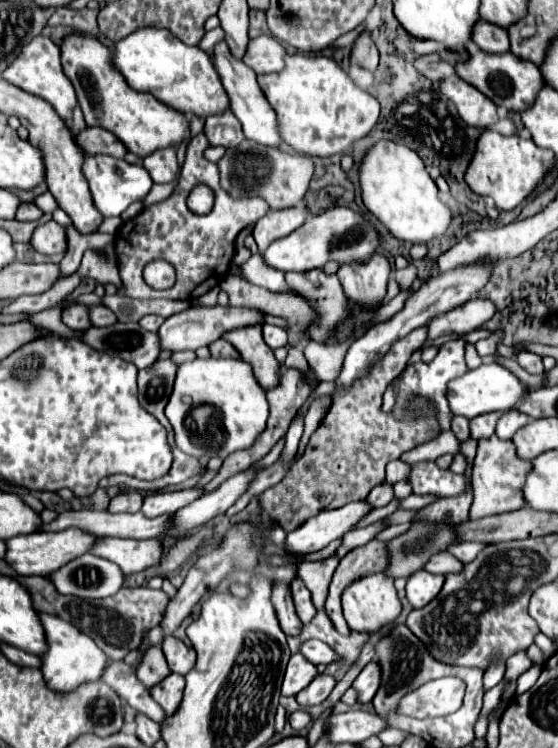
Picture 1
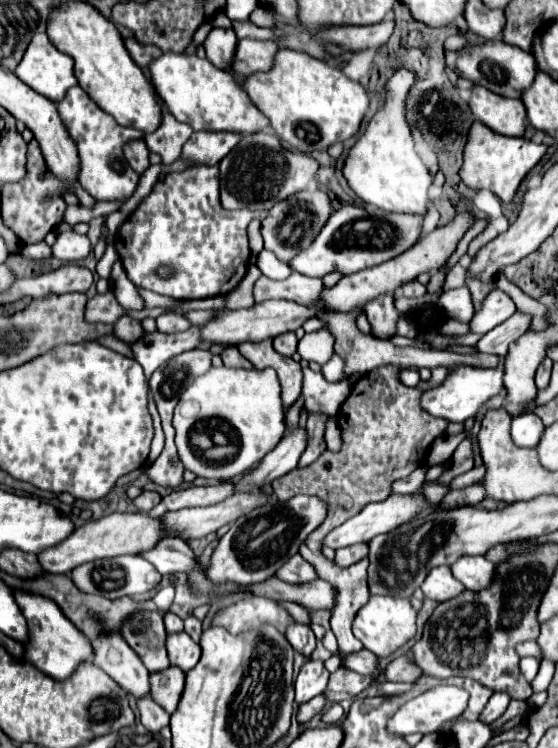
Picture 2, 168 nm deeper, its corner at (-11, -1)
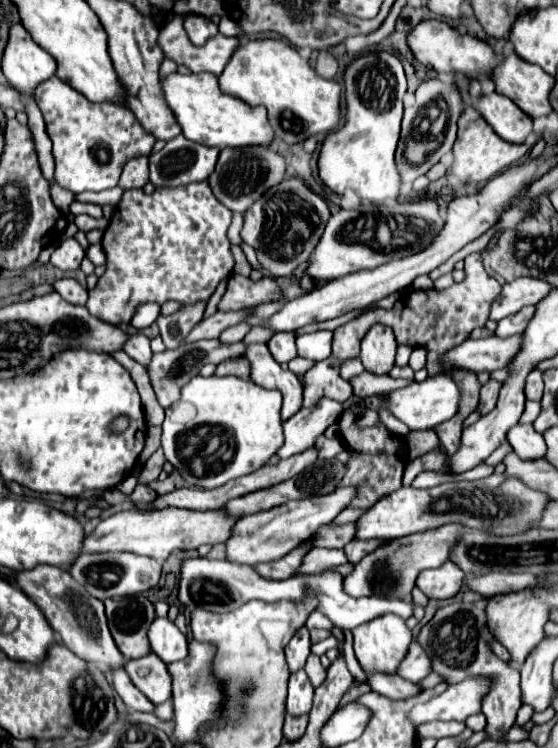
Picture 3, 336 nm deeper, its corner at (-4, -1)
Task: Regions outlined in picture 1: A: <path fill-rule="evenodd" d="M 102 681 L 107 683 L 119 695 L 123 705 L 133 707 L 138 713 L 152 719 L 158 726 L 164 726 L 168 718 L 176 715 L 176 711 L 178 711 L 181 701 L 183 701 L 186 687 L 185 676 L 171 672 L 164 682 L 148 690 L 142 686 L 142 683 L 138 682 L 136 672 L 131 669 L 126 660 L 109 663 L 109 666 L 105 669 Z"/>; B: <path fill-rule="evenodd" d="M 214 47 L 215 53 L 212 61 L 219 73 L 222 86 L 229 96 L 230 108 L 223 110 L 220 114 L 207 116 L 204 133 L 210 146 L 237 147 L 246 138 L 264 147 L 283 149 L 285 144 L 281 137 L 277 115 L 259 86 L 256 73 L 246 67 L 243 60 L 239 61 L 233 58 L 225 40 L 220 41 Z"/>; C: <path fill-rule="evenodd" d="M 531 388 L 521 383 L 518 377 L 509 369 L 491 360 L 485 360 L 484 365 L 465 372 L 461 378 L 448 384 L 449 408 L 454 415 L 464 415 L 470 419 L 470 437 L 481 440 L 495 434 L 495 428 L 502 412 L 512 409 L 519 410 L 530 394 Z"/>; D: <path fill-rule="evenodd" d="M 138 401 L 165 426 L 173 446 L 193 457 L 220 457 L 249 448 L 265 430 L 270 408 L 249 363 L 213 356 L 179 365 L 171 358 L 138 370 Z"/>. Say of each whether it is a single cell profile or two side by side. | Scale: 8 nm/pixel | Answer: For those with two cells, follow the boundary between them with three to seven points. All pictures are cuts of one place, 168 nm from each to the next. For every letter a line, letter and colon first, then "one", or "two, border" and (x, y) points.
A: two, border (150, 690), (149, 693), (152, 698), (168, 717)
B: two, border (230, 108), (239, 121), (245, 137)
C: two, border (501, 412), (484, 413), (470, 419)
D: two, border (178, 365), (169, 398), (163, 409), (164, 416), (173, 431), (172, 439)

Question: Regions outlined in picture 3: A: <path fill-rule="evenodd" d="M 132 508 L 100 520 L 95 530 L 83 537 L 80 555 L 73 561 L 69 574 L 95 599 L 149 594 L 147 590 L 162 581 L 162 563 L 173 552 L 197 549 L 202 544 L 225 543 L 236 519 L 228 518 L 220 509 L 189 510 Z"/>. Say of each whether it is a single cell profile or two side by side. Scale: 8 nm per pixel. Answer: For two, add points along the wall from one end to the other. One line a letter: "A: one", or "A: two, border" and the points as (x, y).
A: two, border (80, 555), (82, 553), (105, 551), (128, 551), (148, 555), (161, 563)

